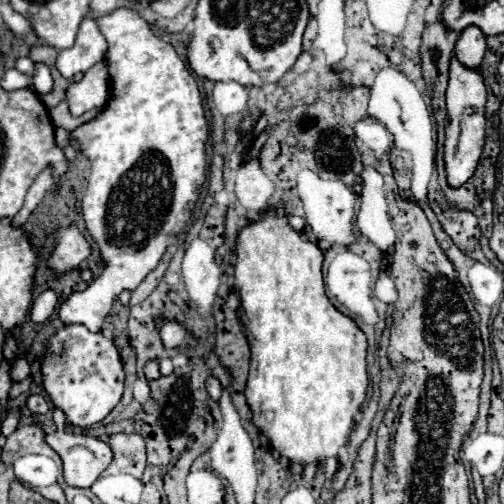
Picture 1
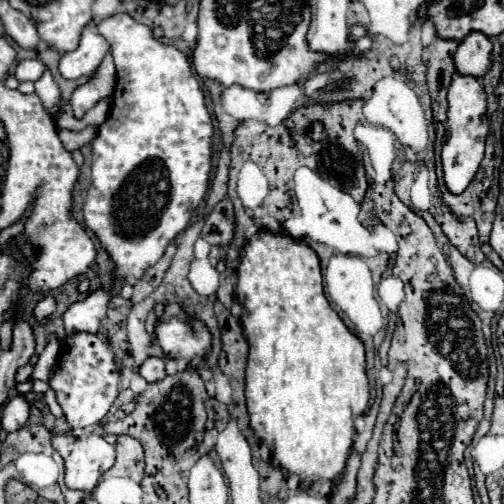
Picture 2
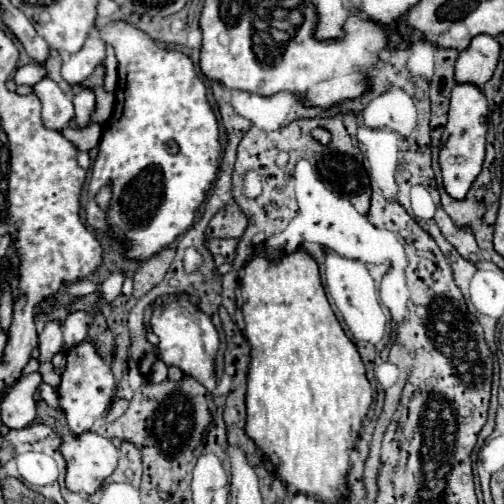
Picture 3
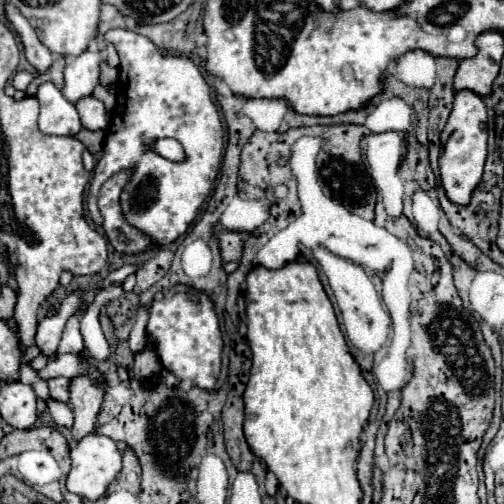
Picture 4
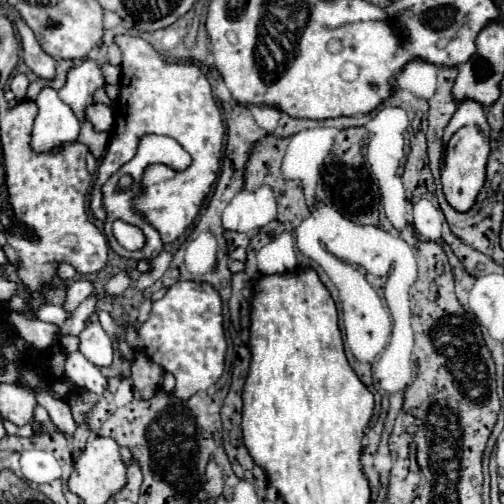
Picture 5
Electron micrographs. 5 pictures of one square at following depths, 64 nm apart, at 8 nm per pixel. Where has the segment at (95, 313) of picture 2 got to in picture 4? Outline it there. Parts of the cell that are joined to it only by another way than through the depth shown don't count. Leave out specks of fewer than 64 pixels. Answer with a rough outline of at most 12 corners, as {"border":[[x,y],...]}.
{"border":[[78,316],[66,322],[58,352],[82,352]]}

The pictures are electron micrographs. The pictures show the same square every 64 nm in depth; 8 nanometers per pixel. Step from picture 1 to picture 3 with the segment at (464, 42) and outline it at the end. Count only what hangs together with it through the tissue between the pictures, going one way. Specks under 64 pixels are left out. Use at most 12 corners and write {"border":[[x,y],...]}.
{"border":[[478,34],[460,52],[454,78],[482,88],[494,74],[500,42]]}

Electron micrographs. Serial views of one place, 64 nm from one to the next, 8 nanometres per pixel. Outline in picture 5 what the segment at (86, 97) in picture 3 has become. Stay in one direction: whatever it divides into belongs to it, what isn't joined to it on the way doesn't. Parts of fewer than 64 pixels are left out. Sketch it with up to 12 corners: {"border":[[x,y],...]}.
{"border":[[104,104],[86,110],[96,132],[114,128],[114,110]]}

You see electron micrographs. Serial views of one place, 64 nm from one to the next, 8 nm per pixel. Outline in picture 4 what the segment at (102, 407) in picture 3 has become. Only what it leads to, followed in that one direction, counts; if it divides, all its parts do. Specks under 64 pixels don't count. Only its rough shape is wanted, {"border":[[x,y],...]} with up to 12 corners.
{"border":[[90,366],[88,378],[72,378],[68,406],[72,436],[80,442],[94,432],[104,392],[102,374]]}

